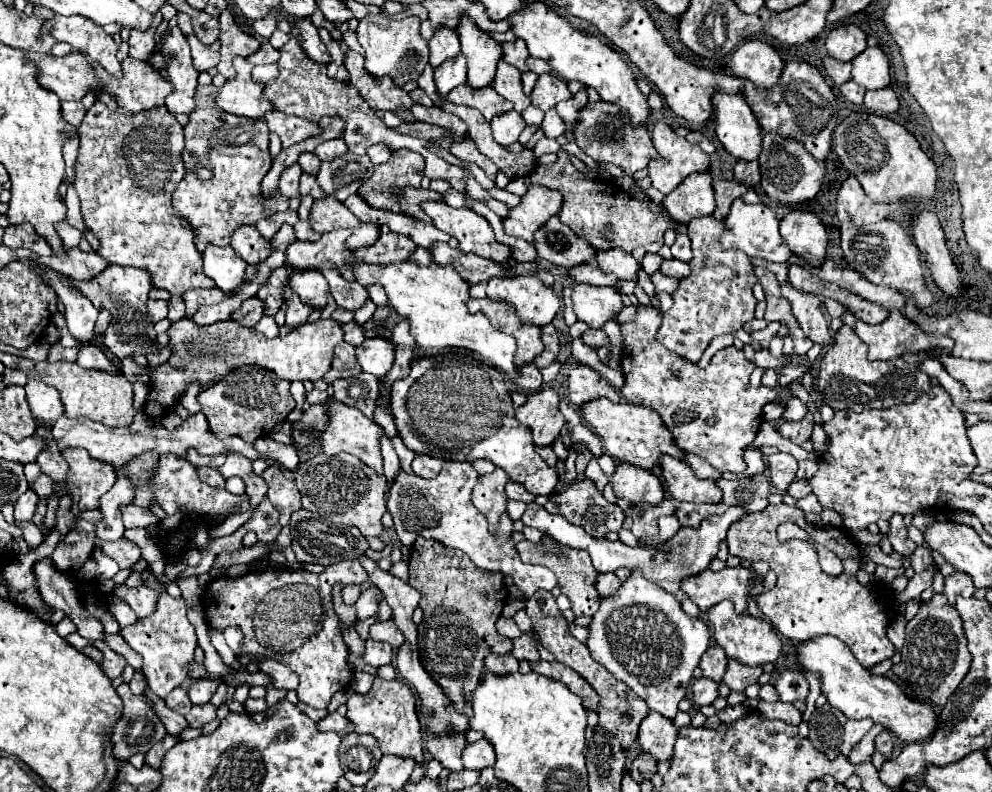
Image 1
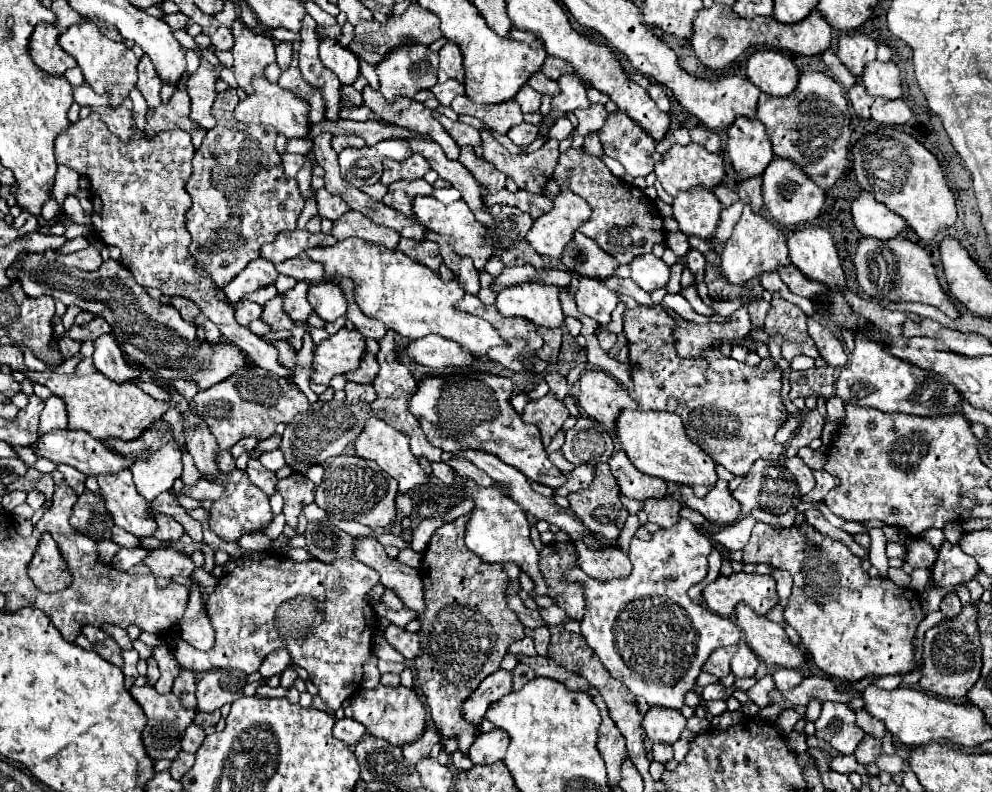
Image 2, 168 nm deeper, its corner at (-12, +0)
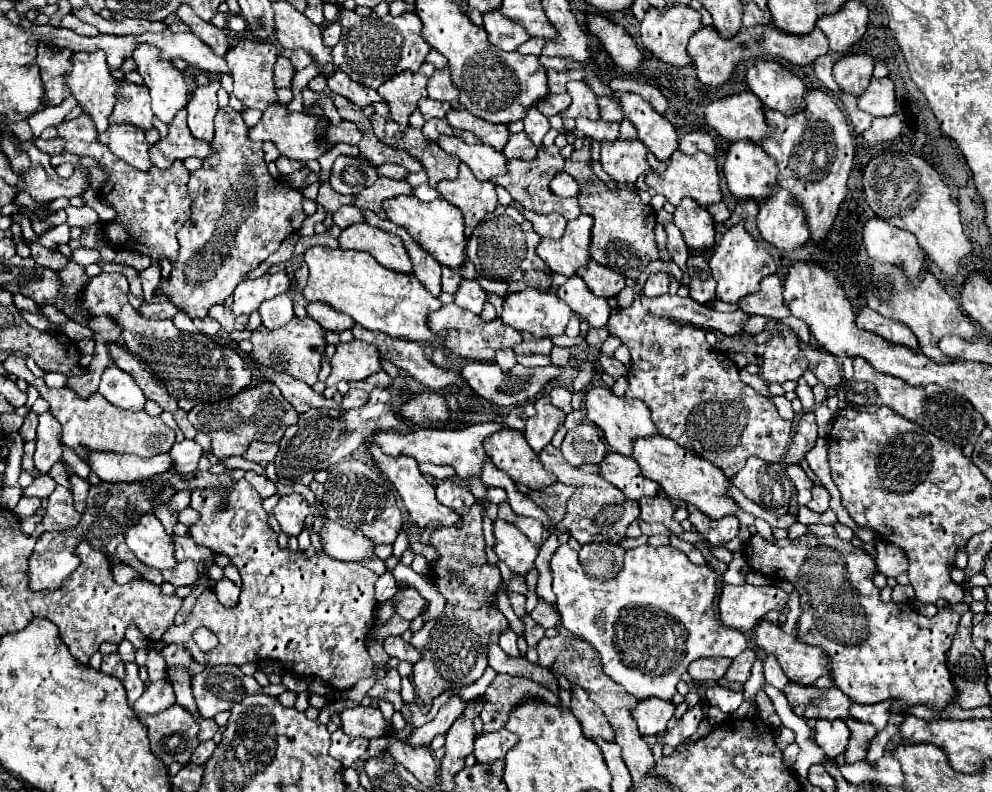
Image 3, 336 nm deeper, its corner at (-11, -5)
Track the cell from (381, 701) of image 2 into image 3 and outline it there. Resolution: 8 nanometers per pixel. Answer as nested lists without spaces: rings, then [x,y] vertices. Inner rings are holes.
[[[371,706],[345,708],[339,712],[339,718],[341,718],[341,730],[349,736],[361,736],[371,740],[385,734],[387,720],[383,718],[379,708]]]

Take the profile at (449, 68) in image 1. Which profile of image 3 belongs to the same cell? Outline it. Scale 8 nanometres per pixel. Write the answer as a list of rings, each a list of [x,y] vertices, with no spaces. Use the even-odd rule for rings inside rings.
[[[423,98],[419,104],[417,104],[417,110],[423,114],[425,120],[431,120],[431,118],[445,118],[447,110],[451,106],[447,102],[435,102],[431,98]]]

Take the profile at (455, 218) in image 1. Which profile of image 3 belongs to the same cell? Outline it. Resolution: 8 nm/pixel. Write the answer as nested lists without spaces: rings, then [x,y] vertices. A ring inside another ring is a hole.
[[[395,196],[395,198],[385,200],[381,204],[381,208],[385,210],[385,214],[391,222],[405,228],[411,234],[411,238],[415,242],[419,242],[419,246],[423,250],[427,250],[439,264],[457,270],[467,260],[465,258],[467,238],[463,234],[463,216],[461,216],[461,210],[457,210],[449,202],[445,202],[445,200],[421,202],[415,196]]]

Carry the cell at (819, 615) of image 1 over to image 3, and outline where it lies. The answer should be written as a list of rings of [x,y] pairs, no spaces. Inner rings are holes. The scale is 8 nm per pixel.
[[[755,534],[749,540],[747,562],[755,572],[785,578],[795,586],[803,608],[797,638],[805,644],[821,646],[831,656],[833,682],[853,702],[877,704],[883,700],[901,700],[907,706],[929,706],[935,712],[941,712],[951,702],[955,702],[957,690],[947,668],[947,650],[953,642],[959,614],[951,610],[939,610],[933,618],[925,618],[913,612],[909,604],[881,602],[879,590],[873,584],[875,560],[865,550],[855,548],[851,542],[841,540],[837,534],[827,538],[813,538],[813,546],[797,542],[789,546],[777,546]]]

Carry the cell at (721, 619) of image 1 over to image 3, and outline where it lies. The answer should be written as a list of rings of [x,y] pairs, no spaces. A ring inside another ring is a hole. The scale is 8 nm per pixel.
[[[773,622],[757,624],[757,646],[767,654],[777,654],[779,664],[791,682],[813,684],[817,678],[829,674],[829,658],[819,646],[803,644],[795,634],[785,634]]]

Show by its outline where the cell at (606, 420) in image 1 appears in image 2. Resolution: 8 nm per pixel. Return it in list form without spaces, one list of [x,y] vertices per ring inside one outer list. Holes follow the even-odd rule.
[[[624,409],[616,421],[616,437],[638,471],[652,477],[660,477],[664,481],[690,485],[696,497],[704,497],[718,481],[714,471],[716,463],[710,455],[702,453],[698,445],[688,441],[682,427],[682,419],[676,413]]]

